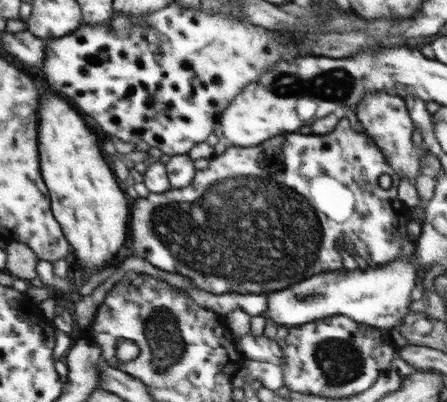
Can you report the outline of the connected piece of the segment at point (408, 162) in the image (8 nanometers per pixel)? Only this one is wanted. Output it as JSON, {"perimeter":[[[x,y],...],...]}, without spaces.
{"perimeter":[[[377,92],[364,96],[353,108],[357,120],[365,130],[365,134],[372,138],[378,147],[383,150],[384,157],[388,158],[389,166],[400,176],[401,179],[409,179],[414,182],[419,176],[419,156],[423,156],[427,150],[413,144],[414,124],[410,111],[408,110],[405,98],[400,95],[393,95],[387,92]]]}

